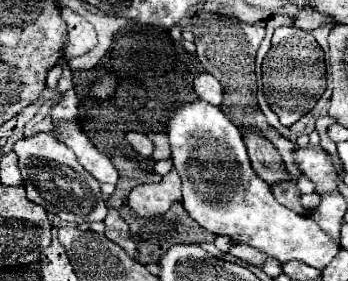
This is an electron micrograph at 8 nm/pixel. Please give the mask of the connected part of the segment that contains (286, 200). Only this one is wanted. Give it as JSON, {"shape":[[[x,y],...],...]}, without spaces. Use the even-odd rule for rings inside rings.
{"shape":[[[292,179],[290,181],[280,181],[280,183],[272,185],[270,189],[272,189],[278,203],[282,203],[284,207],[288,207],[296,213],[306,213],[300,205],[300,191],[296,187],[296,181],[292,181]]]}

